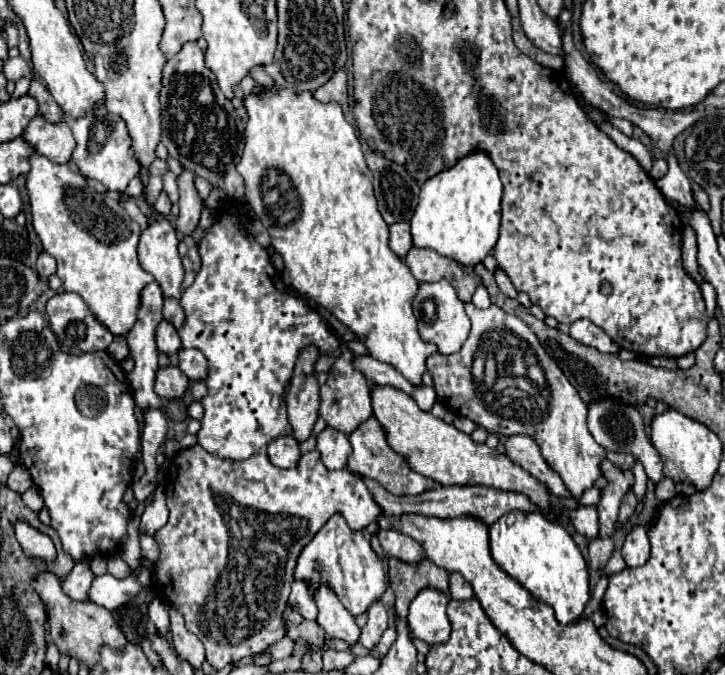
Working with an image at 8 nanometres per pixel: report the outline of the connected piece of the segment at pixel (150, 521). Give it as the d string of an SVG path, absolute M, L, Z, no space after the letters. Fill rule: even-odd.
M159 486L153 492L153 498L151 498L151 502L147 504L147 508L141 516L139 530L153 536L161 526L167 524L167 516L169 516L169 510L167 510L167 504L165 504L165 492L163 492L163 486Z

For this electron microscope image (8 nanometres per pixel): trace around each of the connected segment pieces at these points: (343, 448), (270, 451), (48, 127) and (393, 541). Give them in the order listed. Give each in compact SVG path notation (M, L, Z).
M327 426L317 436L317 450L321 454L323 464L329 470L343 470L347 466L347 458L351 456L351 444L347 434Z
M279 436L267 446L267 456L277 468L295 468L301 456L301 448L293 436Z
M41 114L29 122L23 138L35 148L35 152L47 156L57 164L67 164L75 150L75 138L69 124L65 120L51 124L49 120L43 120Z
M379 530L377 534L383 550L387 554L391 554L393 558L399 558L403 562L419 562L423 558L423 548L421 544L417 544L413 538L409 538L403 532L397 530Z

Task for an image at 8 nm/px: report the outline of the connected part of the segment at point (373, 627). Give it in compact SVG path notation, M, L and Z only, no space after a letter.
M377 600L375 604L371 604L371 608L369 608L369 620L363 626L363 646L365 648L373 648L379 642L381 634L385 632L387 624L389 624L387 608Z

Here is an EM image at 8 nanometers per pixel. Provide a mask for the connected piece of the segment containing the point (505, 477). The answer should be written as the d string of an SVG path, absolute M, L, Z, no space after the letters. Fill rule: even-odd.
M371 384L371 404L373 416L379 420L385 430L387 444L405 458L407 466L415 472L443 484L443 486L491 486L497 490L513 490L529 496L543 514L553 520L553 512L549 506L549 490L535 480L529 472L513 464L505 454L487 448L485 444L475 444L469 434L457 430L453 424L435 418L431 412L423 412L411 396L399 392L397 388L375 388Z

